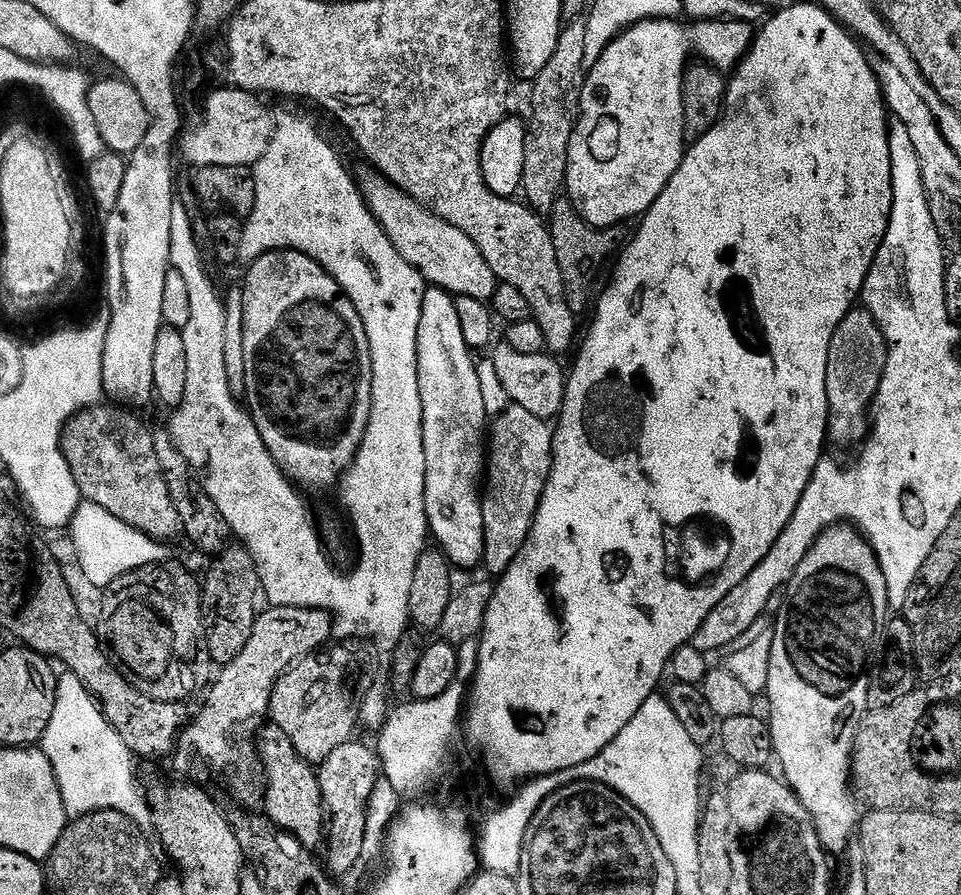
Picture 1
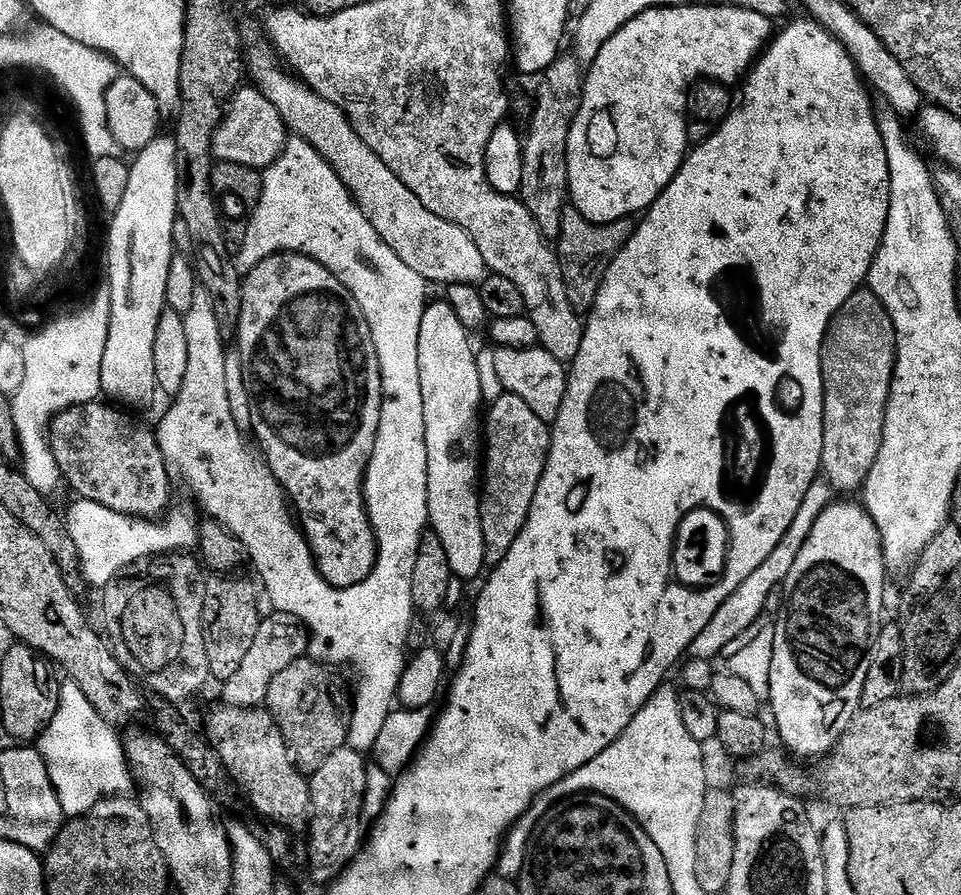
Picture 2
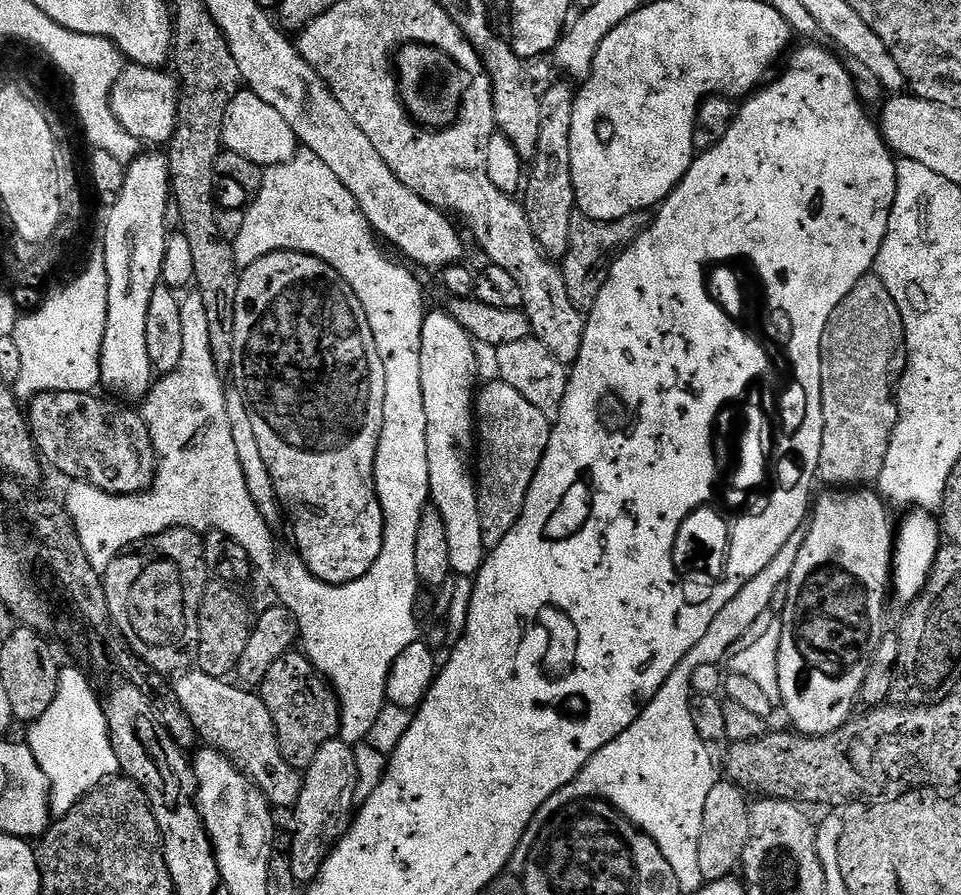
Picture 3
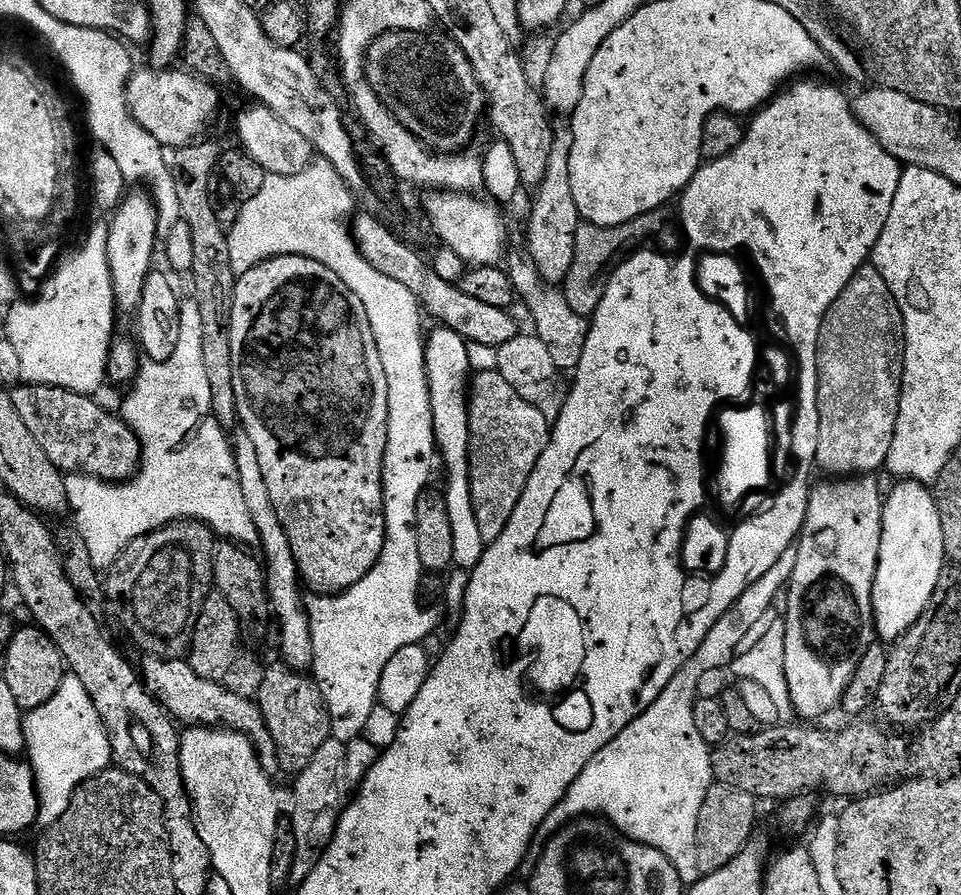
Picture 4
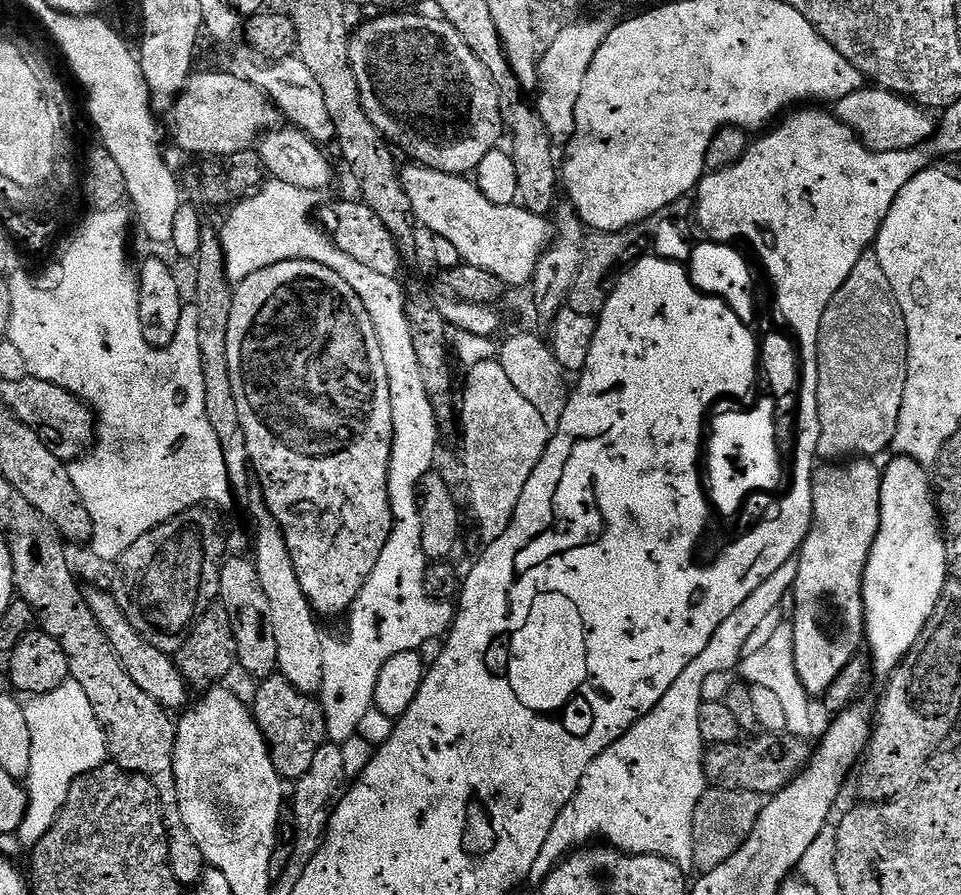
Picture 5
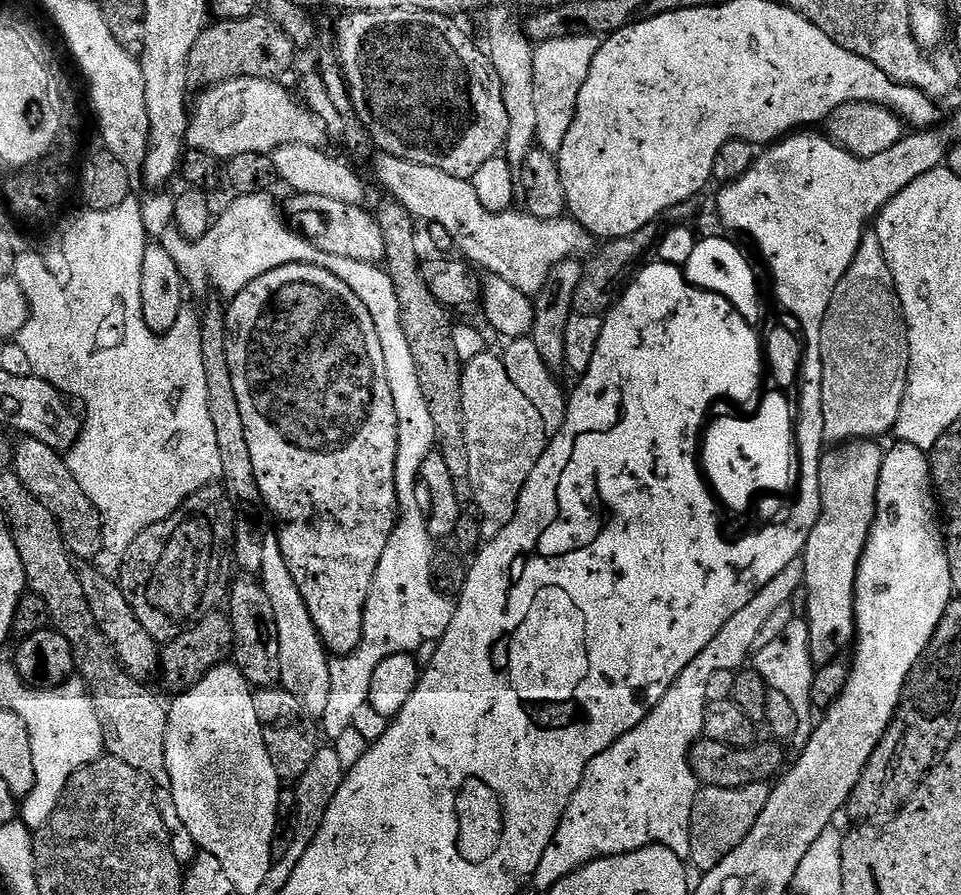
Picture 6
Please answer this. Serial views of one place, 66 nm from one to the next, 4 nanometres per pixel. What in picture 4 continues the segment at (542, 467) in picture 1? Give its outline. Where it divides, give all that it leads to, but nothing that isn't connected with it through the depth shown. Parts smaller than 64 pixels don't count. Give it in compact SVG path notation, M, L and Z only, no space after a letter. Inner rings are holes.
M497 371L477 372L470 388L468 402L470 426L470 490L474 502L474 515L478 517L478 531L485 546L495 542L506 530L518 498L530 482L530 474L538 466L538 458L548 445L550 422L541 412L534 410L502 378Z

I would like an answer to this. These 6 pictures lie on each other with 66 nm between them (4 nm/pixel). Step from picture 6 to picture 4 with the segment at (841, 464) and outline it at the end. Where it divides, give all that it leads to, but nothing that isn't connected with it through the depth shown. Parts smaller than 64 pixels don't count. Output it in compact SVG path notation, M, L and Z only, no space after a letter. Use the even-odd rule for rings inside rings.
M828 478L825 484L817 483L808 494L808 513L804 519L804 531L798 537L796 549L796 565L794 574L788 580L786 597L788 596L788 613L782 616L784 629L786 630L786 682L790 686L790 698L797 717L803 718L808 722L816 722L819 716L824 716L827 712L832 712L835 708L841 707L844 699L846 686L854 678L862 658L872 647L877 639L876 617L872 615L872 595L874 594L874 578L878 570L878 554L882 546L882 514L884 513L885 497L880 496L880 488L872 478Z

